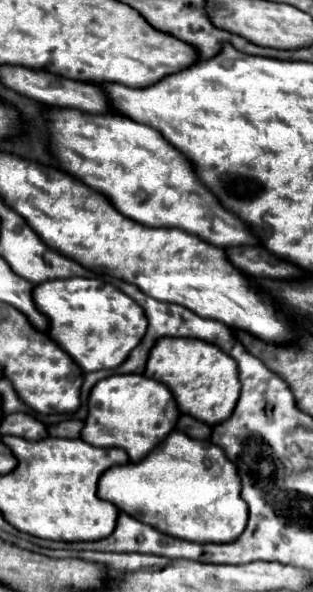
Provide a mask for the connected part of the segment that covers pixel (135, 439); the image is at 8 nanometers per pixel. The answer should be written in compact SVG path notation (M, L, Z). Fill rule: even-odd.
M111 375L101 379L89 395L89 415L81 439L95 447L121 447L133 463L141 461L173 429L179 417L173 393L145 375Z

